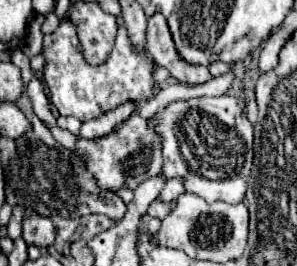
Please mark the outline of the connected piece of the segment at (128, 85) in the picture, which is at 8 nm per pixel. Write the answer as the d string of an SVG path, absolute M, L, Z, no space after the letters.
M70 19L62 21L52 35L44 35L42 55L46 59L44 85L50 91L50 103L58 109L60 115L72 115L80 121L92 121L122 103L140 103L154 97L154 71L158 65L152 61L152 57L148 57L146 51L136 51L132 47L124 27L118 27L114 49L100 65L84 61L84 55L80 53L76 25Z

